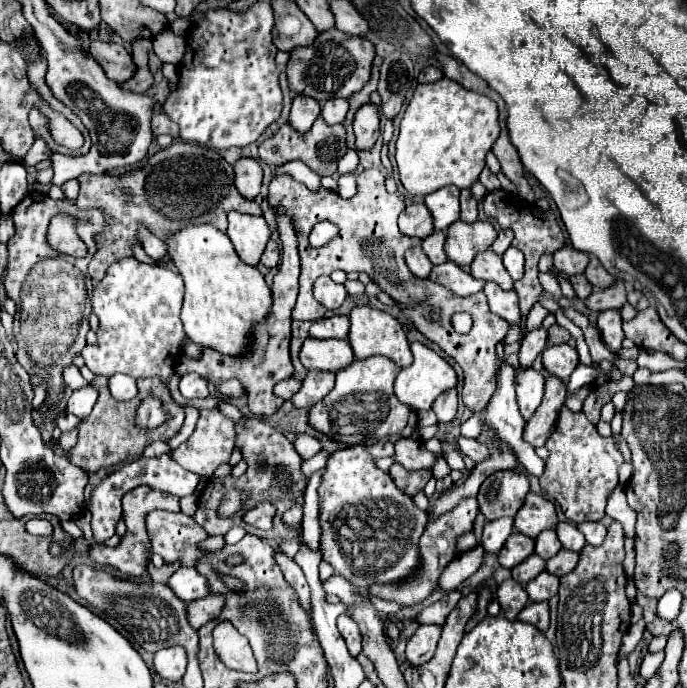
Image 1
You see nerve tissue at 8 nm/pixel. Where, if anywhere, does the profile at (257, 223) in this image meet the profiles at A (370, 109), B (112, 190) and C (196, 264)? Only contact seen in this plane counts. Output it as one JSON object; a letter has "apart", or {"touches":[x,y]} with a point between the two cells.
{"A":"apart","B":{"touches":[241,212]},"C":{"touches":[236,252]}}

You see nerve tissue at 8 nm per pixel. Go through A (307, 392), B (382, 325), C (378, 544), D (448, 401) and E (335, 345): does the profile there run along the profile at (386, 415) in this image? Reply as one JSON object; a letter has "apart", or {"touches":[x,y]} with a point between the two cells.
{"A":{"touches":[326,394]},"B":{"touches":[383,356]},"C":{"touches":[371,440]},"D":"apart","E":{"touches":[345,367]}}

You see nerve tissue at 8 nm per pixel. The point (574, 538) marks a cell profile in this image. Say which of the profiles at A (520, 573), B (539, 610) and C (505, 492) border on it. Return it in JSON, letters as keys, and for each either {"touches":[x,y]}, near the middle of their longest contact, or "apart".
{"A":"apart","B":"apart","C":"apart"}

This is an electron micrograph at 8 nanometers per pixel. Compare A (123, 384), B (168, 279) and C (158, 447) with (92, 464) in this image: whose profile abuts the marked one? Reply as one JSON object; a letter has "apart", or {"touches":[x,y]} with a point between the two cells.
{"A":{"touches":[117,399]},"B":{"touches":[153,377]},"C":{"touches":[151,442]}}

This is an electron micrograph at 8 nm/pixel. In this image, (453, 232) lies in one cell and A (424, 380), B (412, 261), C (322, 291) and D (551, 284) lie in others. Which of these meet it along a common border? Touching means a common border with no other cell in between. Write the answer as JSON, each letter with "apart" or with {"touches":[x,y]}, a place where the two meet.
{"A":"apart","B":"apart","C":"apart","D":"apart"}

